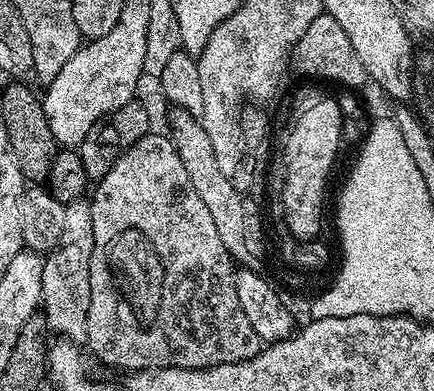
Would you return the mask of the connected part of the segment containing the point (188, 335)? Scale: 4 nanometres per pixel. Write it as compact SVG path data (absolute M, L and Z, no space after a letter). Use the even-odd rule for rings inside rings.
M156 130L138 138L110 166L110 174L95 185L96 193L90 196L92 213L94 214L94 254L90 254L90 310L86 318L88 339L86 348L93 357L97 356L104 364L114 368L209 368L230 362L242 362L257 356L262 347L260 335L250 326L250 318L240 309L236 293L236 272L234 261L226 250L226 242L222 242L214 218L206 207L206 202L198 198L198 190L190 183L190 174L186 174L186 166L182 166L182 158L178 158L178 150L172 145L167 135L159 136Z

